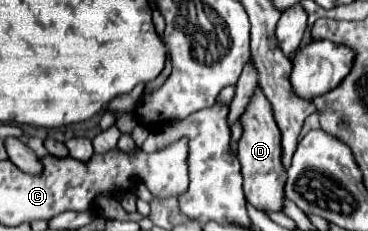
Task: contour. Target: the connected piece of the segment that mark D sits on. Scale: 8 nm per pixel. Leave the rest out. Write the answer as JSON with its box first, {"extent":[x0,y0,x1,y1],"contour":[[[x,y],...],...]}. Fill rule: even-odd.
{"extent":[239,86,287,210],"contour":[[[261,86],[255,88],[241,116],[241,126],[243,134],[239,140],[239,162],[241,162],[245,198],[259,210],[281,210],[283,186],[287,180],[287,172],[281,164],[281,134],[273,118],[273,108],[269,106],[265,94],[261,94]]]}

